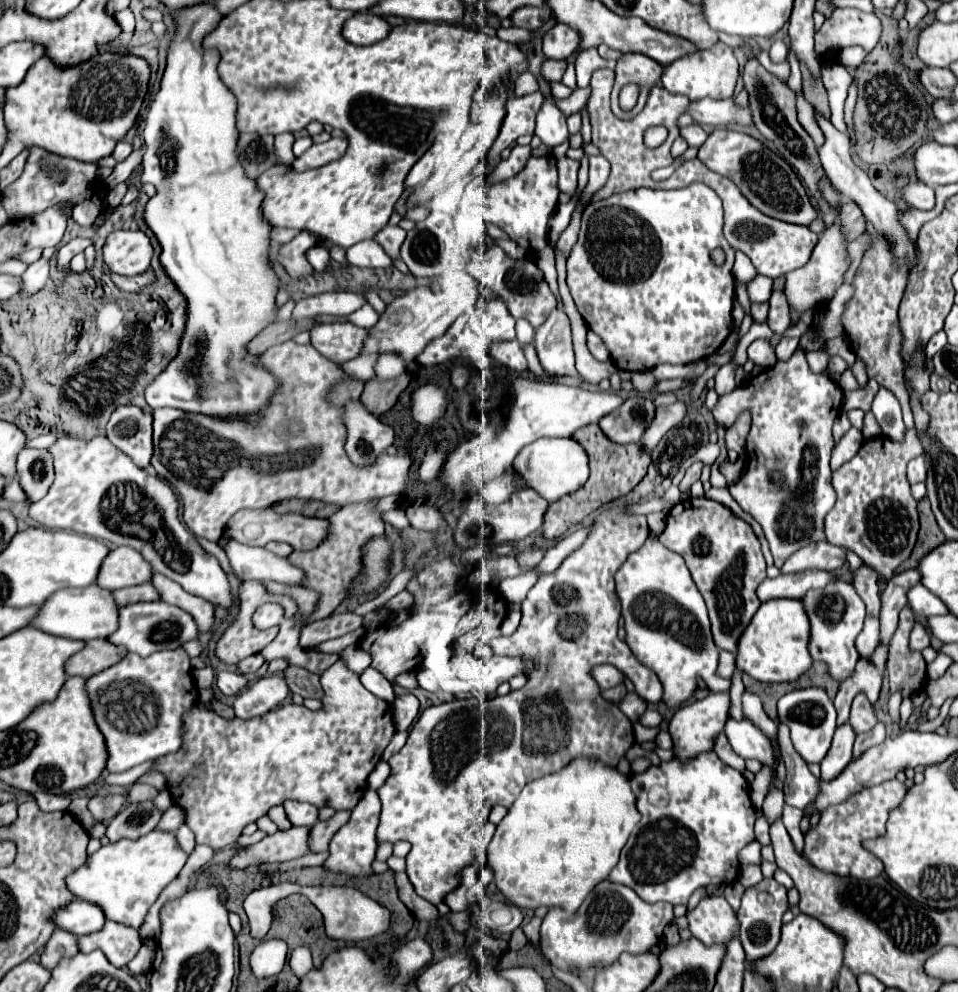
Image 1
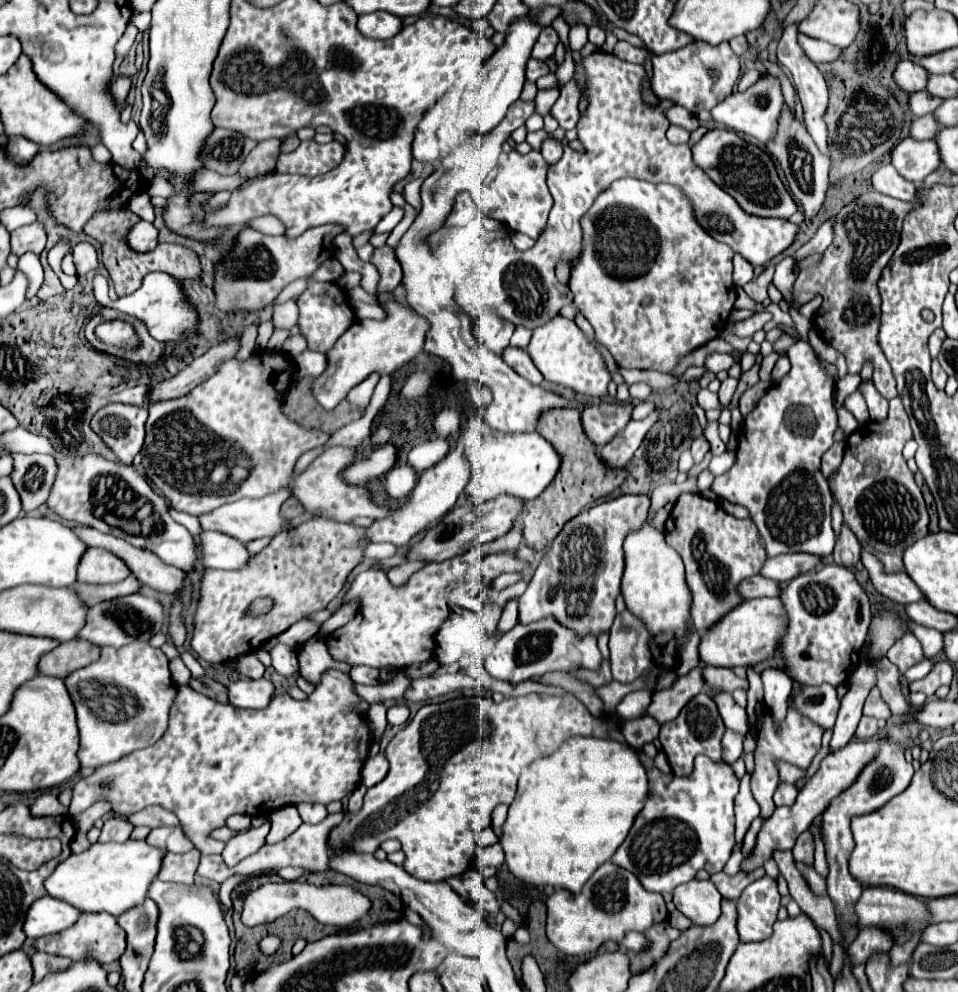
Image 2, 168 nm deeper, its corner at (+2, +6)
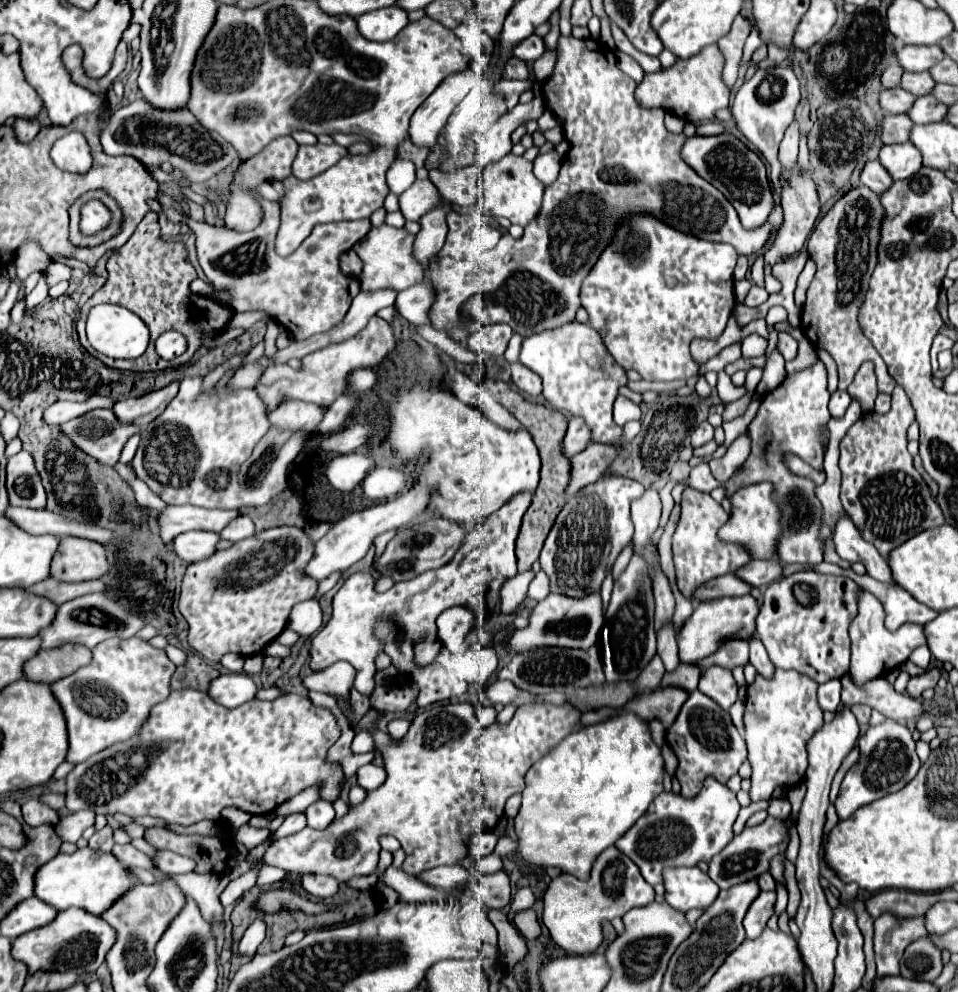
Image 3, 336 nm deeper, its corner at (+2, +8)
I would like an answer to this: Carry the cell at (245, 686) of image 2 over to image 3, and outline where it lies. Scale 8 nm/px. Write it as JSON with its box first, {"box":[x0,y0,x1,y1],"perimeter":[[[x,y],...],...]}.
{"box":[208,674,256,708],"perimeter":[[[222,674],[212,682],[208,694],[226,708],[238,708],[256,698],[256,684],[248,674]]]}

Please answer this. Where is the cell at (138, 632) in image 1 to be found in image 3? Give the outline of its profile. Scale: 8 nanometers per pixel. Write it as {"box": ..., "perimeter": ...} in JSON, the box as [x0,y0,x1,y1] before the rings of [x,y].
{"box":[40,594,146,648],"perimeter":[[[88,594],[84,598],[76,598],[74,602],[66,602],[58,608],[58,614],[52,626],[40,632],[42,648],[58,648],[62,644],[82,644],[86,648],[94,648],[98,642],[108,638],[132,638],[146,626],[146,620],[140,614],[134,614],[130,608],[122,606],[118,600],[108,594]]]}

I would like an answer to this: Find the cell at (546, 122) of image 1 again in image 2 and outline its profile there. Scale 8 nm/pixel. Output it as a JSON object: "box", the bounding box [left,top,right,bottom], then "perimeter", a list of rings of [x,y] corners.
{"box":[542,140,562,166],"perimeter":[[[546,140],[542,144],[542,156],[544,156],[544,162],[548,166],[556,164],[560,160],[560,156],[562,156],[562,144],[558,140]]]}

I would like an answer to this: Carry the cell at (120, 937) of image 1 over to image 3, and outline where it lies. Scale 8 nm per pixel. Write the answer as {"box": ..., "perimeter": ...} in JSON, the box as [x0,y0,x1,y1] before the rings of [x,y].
{"box":[12,908,116,976],"perimeter":[[[68,908],[58,914],[58,918],[42,928],[30,930],[20,936],[12,944],[12,956],[28,964],[28,974],[36,970],[56,970],[56,972],[76,972],[82,976],[84,972],[96,972],[98,966],[106,962],[106,954],[116,942],[116,930],[102,916],[86,912],[82,908]]]}

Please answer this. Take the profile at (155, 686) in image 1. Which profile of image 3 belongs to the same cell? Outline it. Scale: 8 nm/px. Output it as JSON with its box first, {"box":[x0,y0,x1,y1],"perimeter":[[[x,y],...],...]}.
{"box":[52,638,176,764],"perimeter":[[[140,638],[104,640],[92,648],[92,662],[74,674],[52,684],[68,726],[68,756],[72,764],[86,762],[90,756],[140,734],[148,722],[152,706],[164,702],[170,694],[170,678],[176,666],[164,650],[150,646]]]}

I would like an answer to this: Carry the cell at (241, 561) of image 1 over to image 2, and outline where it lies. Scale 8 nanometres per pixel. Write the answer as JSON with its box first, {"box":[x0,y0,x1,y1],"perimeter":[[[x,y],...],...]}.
{"box":[198,532,250,570],"perimeter":[[[202,532],[198,538],[198,552],[200,562],[206,568],[222,568],[222,570],[242,568],[250,558],[242,542],[220,532]]]}

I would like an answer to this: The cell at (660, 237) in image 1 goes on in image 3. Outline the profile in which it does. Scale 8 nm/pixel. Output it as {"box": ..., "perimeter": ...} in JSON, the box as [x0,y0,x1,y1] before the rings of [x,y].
{"box":[580,212,738,380],"perimeter":[[[650,212],[628,214],[616,226],[612,242],[602,250],[582,282],[580,300],[588,312],[588,324],[598,330],[608,352],[622,368],[640,372],[644,380],[688,380],[698,372],[698,364],[688,350],[692,338],[718,338],[736,306],[733,276],[736,258],[738,254],[732,246],[674,230]]]}

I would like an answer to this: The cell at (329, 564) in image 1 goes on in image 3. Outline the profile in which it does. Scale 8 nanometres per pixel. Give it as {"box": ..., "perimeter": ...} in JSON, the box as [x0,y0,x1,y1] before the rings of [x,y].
{"box":[178,526,318,662],"perimeter":[[[280,526],[240,540],[232,548],[214,554],[208,562],[190,564],[182,580],[182,594],[178,602],[178,610],[188,622],[188,644],[210,662],[220,662],[220,658],[228,652],[242,656],[264,652],[264,648],[286,628],[292,606],[302,600],[316,598],[318,580],[304,572],[312,556],[314,544],[304,528]]]}

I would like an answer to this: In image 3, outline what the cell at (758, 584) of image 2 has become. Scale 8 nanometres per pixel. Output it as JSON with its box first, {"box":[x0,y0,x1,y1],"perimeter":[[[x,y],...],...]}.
{"box":[700,574,752,598],"perimeter":[[[726,574],[716,578],[714,582],[708,582],[708,586],[704,586],[704,590],[700,590],[700,598],[724,598],[724,596],[744,596],[750,594],[752,586],[748,586],[748,582],[740,580],[734,574]]]}

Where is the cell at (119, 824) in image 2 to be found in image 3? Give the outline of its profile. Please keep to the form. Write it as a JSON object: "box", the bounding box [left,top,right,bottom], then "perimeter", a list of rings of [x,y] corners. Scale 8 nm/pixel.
{"box":[88,826,114,852],"perimeter":[[[104,826],[100,832],[96,832],[90,842],[88,842],[90,848],[98,848],[98,850],[104,850],[104,852],[110,852],[112,846],[114,846],[114,828],[112,826]]]}

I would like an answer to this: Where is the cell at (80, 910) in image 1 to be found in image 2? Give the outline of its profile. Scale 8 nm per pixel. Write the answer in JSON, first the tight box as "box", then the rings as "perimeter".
{"box":[24,896,80,938],"perimeter":[[[44,896],[36,902],[32,902],[32,906],[26,912],[26,920],[24,920],[24,934],[28,938],[40,938],[40,936],[48,936],[52,932],[62,932],[64,928],[72,926],[80,916],[80,910],[76,910],[74,906]]]}

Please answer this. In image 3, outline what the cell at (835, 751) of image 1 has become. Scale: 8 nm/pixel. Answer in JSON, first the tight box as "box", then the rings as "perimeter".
{"box":[850,590,926,686],"perimeter":[[[862,590],[860,594],[860,606],[858,606],[858,616],[852,620],[852,630],[850,630],[850,638],[852,638],[852,664],[850,664],[850,678],[856,686],[864,686],[866,682],[888,674],[888,670],[904,664],[910,656],[910,652],[918,646],[926,646],[926,634],[924,634],[924,626],[920,624],[902,624],[898,630],[890,632],[884,626],[884,606],[882,602]]]}

